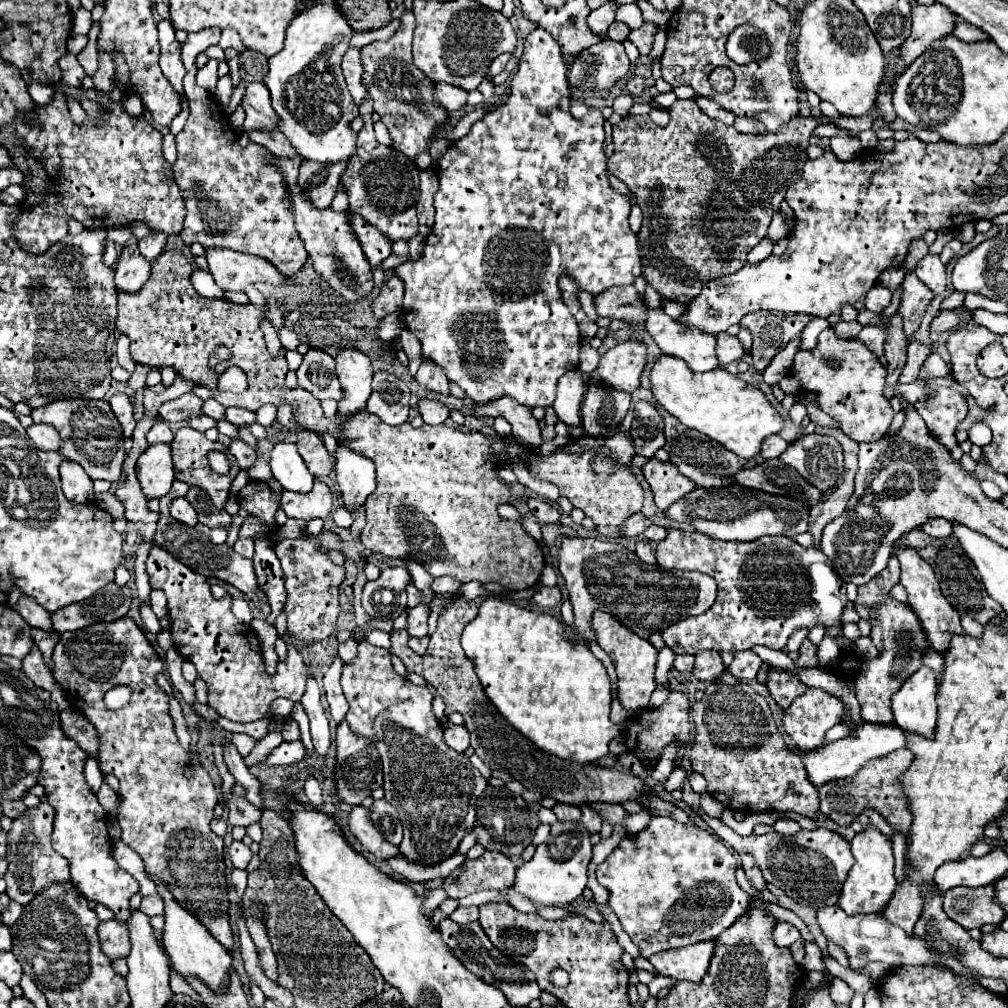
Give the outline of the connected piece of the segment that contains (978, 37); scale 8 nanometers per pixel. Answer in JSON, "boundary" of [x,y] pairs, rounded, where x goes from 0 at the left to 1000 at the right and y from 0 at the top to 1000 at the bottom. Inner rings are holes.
{"boundary":[[[949,17],[949,27],[947,27],[945,35],[947,35],[947,37],[951,37],[953,41],[957,41],[957,43],[981,41],[981,37],[979,37],[979,33],[977,33],[975,29],[971,29],[971,27],[967,27],[967,25],[963,25],[963,23],[955,21],[953,17]]]}

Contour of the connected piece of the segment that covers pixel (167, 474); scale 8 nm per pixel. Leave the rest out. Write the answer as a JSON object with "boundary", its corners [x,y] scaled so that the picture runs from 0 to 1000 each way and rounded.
{"boundary":[[[154,439],[136,455],[136,475],[148,495],[158,495],[170,485],[174,475],[170,447],[170,439]]]}

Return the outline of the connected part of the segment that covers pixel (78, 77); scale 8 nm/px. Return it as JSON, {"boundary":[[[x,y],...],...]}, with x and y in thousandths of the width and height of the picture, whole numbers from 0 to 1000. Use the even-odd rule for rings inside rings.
{"boundary":[[[66,53],[59,61],[59,66],[63,70],[63,82],[64,84],[68,84],[68,86],[80,86],[84,70],[82,70],[82,66],[78,64],[78,61],[76,61],[76,57],[72,53]]]}

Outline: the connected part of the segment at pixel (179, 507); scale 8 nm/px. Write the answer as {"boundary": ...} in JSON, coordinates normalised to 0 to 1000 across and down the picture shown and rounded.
{"boundary":[[[184,493],[172,495],[172,499],[170,499],[170,513],[180,517],[180,519],[184,519],[186,523],[193,523],[197,519],[193,505],[189,503],[189,499]]]}

